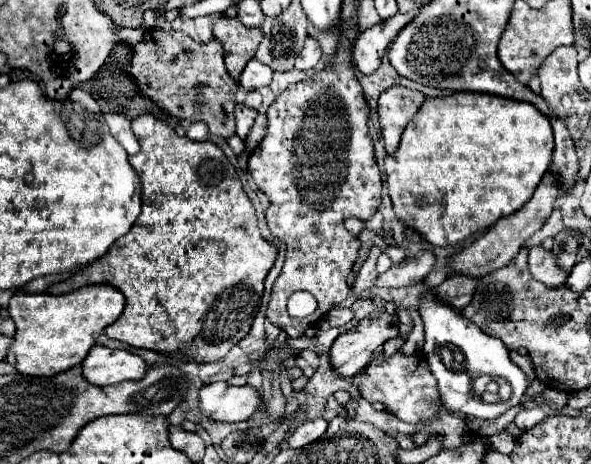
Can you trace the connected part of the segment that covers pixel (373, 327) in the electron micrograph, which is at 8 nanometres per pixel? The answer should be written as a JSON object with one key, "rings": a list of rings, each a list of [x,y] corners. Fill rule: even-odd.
{"rings":[[[375,311],[367,315],[363,321],[359,321],[359,325],[343,331],[331,345],[329,361],[333,371],[341,377],[353,377],[371,361],[379,345],[397,335],[397,315],[389,315],[387,311]]]}

